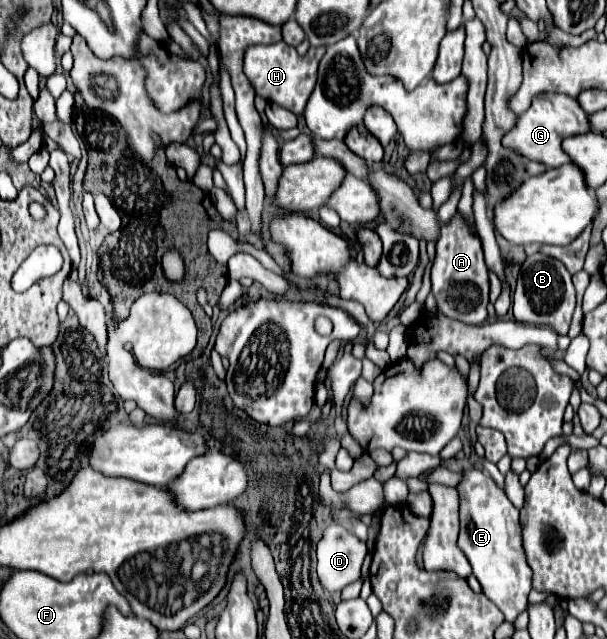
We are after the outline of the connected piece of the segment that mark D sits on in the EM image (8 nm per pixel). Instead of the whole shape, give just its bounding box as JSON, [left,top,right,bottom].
[317,523,367,593]

